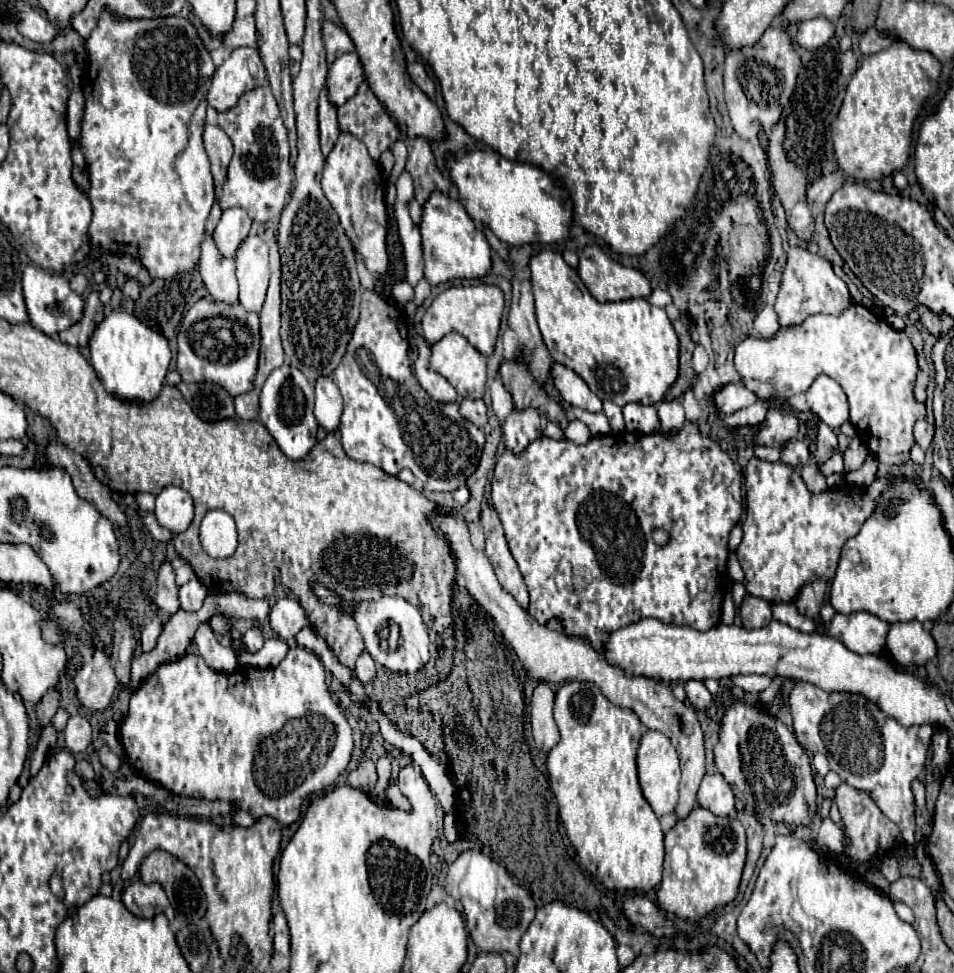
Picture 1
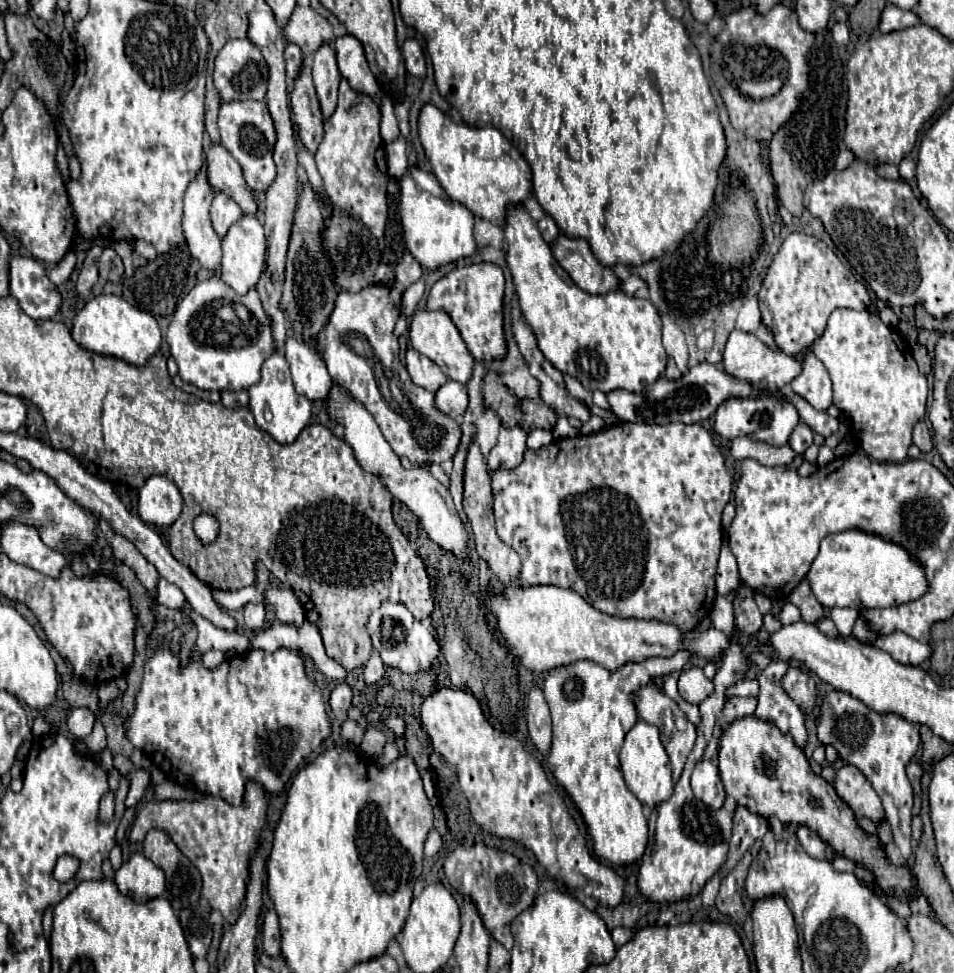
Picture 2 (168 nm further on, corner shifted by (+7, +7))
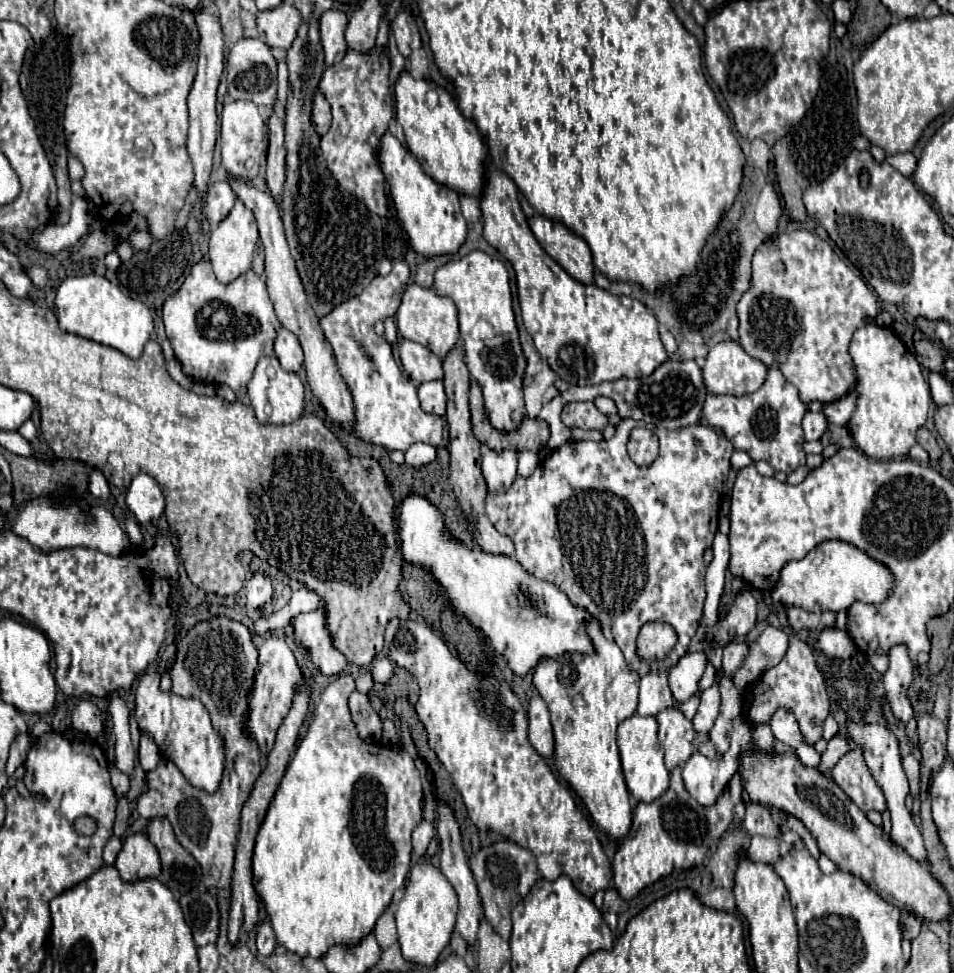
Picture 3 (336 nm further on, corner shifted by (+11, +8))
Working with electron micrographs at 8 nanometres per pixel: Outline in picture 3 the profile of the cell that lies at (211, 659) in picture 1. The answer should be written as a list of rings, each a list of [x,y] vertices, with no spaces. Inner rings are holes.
[[[216,617],[188,631],[188,635],[178,643],[176,663],[170,669],[172,691],[182,697],[200,697],[210,711],[214,727],[224,737],[228,779],[214,795],[210,795],[192,787],[174,763],[162,759],[162,763],[146,775],[148,791],[138,799],[140,817],[168,817],[180,845],[200,863],[204,885],[208,889],[216,887],[218,891],[230,887],[234,849],[240,833],[240,811],[264,767],[258,745],[242,731],[242,719],[248,711],[246,695],[254,681],[256,663],[258,653],[252,645],[252,635],[242,623]]]

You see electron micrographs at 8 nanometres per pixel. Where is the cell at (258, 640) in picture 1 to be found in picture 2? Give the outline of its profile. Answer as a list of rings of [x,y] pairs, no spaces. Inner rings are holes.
[[[248,602],[244,606],[244,624],[248,630],[260,630],[266,622],[264,602]]]

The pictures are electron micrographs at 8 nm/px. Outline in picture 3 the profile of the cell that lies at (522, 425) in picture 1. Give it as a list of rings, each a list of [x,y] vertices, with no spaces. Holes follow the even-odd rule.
[[[486,449],[482,455],[482,473],[488,483],[488,491],[506,491],[516,479],[518,451],[514,449]]]

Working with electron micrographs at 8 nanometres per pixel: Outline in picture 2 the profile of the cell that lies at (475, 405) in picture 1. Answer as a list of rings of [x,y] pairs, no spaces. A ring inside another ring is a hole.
[[[448,380],[442,388],[438,388],[436,396],[434,396],[434,406],[450,416],[450,418],[458,418],[464,414],[466,406],[468,406],[468,392],[460,382]]]

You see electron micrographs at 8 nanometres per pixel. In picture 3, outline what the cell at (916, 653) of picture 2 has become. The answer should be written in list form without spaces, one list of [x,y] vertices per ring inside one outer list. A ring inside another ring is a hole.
[[[904,643],[894,645],[888,651],[888,671],[882,677],[888,701],[892,705],[894,717],[902,723],[908,723],[908,719],[912,717],[912,705],[908,695],[908,687],[912,683],[912,675],[914,675],[914,663],[910,663],[910,655],[906,651]]]

